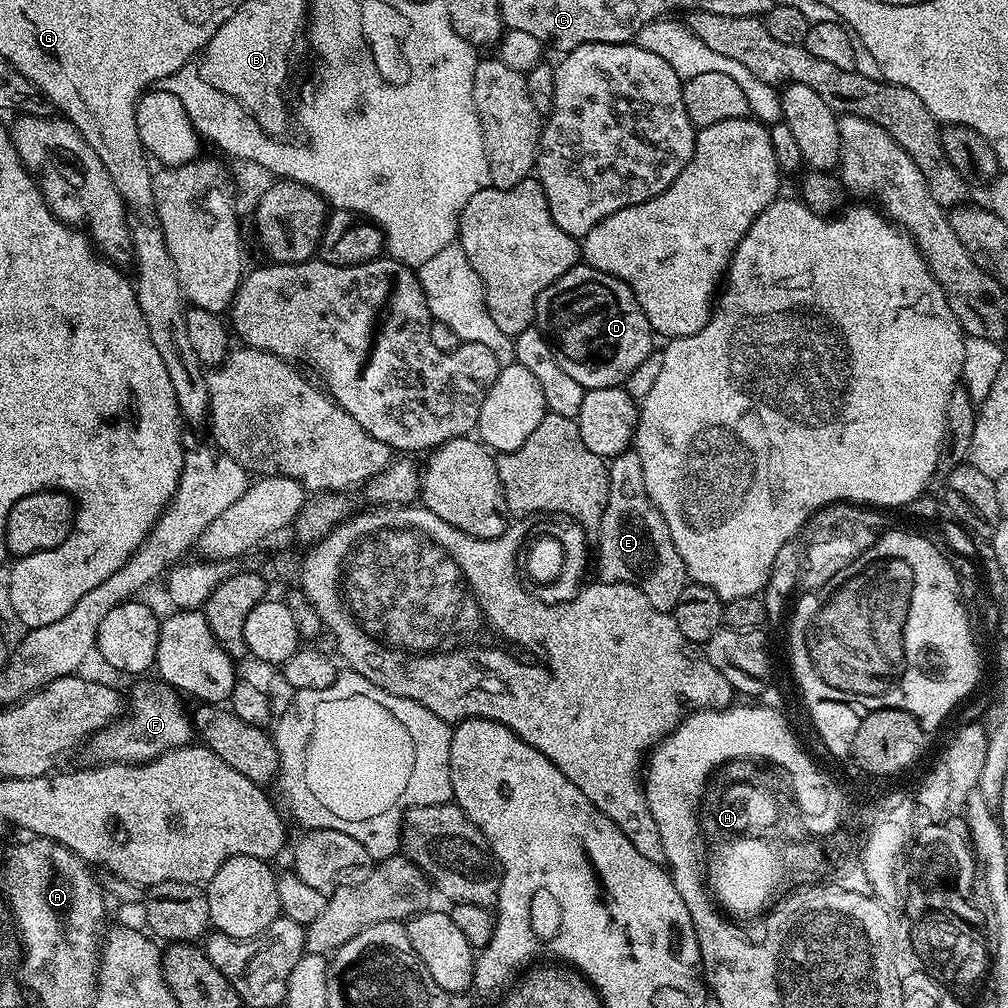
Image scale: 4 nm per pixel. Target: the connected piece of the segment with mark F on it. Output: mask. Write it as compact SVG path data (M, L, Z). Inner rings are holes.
M160 680L142 682L132 692L130 712L95 734L88 747L99 763L144 763L172 748L191 743L194 727L191 719L182 715L181 697L175 689Z

